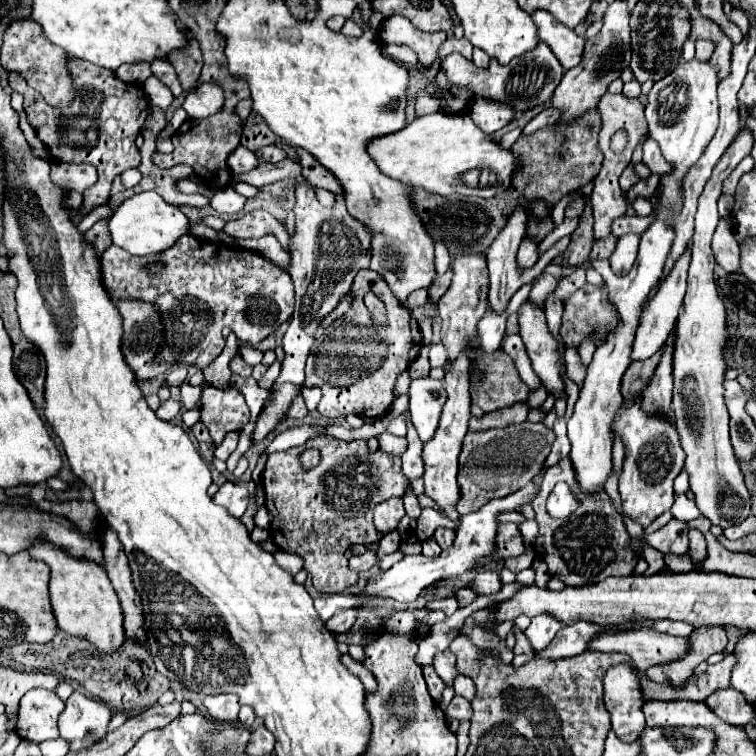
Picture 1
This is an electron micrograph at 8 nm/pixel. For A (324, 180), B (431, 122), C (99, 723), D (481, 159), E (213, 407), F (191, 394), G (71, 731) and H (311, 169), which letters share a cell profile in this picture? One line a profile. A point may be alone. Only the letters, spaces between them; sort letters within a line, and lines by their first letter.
A H
B D
C G
E
F

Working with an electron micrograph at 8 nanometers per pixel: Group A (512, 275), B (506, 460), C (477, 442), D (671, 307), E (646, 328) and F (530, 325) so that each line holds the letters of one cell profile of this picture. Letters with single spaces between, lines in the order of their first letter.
A
B C
D E
F

